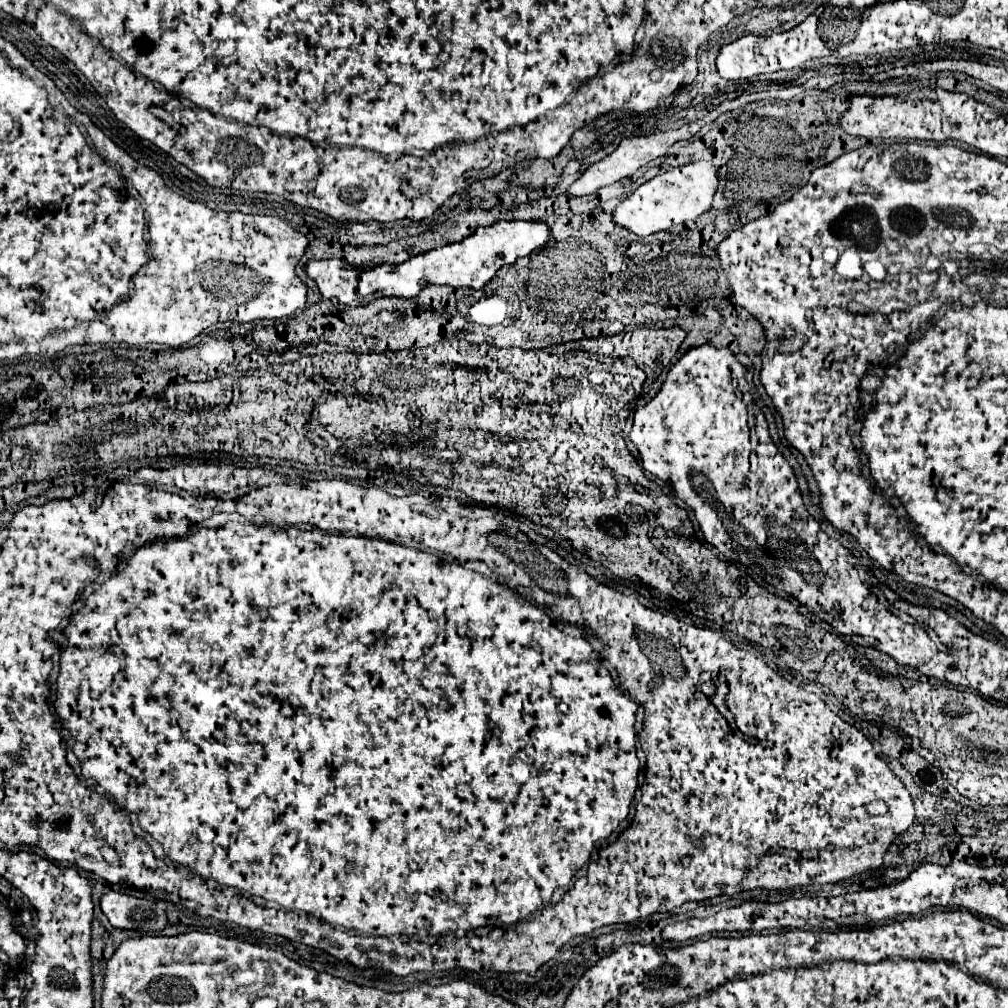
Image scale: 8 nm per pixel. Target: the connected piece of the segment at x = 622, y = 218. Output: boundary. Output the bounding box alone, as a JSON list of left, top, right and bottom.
[612,161,718,237]

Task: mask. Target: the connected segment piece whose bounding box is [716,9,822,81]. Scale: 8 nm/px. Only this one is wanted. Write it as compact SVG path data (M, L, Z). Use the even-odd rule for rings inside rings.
M818 9L808 15L800 25L796 25L794 29L786 31L786 33L778 33L778 35L770 35L770 37L759 37L753 34L746 35L744 39L740 39L736 45L728 43L720 49L720 55L716 59L716 67L720 77L724 79L748 79L754 75L762 75L762 73L774 73L774 71L782 71L782 69L794 69L804 65L806 61L812 59L802 59L802 51L798 49L800 45L820 45L822 41L816 35L816 27L812 27L810 21L816 21L816 13ZM740 45L740 47L738 47Z

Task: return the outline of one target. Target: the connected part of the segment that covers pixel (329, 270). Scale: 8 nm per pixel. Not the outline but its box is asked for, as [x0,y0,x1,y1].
[304,221,548,307]

